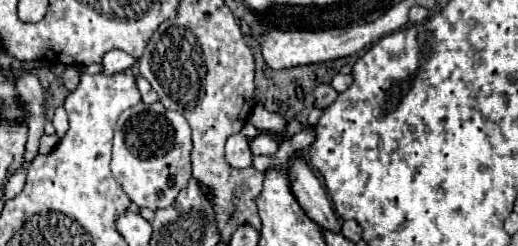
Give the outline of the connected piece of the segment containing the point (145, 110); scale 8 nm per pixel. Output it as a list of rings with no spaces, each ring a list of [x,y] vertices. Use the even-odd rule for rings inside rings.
[[[140,102],[120,114],[114,134],[110,170],[130,200],[140,208],[170,208],[178,192],[186,188],[188,180],[192,178],[190,152],[190,126],[184,116],[176,110],[166,110],[160,102]]]

